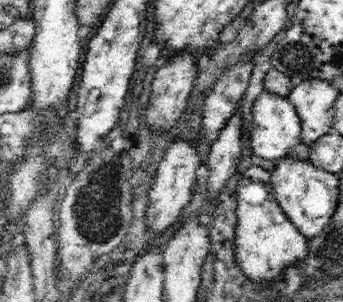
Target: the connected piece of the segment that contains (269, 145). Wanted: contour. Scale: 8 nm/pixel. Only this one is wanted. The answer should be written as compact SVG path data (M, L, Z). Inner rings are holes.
M264 89L252 104L252 115L250 146L253 154L276 161L278 158L287 156L291 148L300 143L301 121L288 97Z

